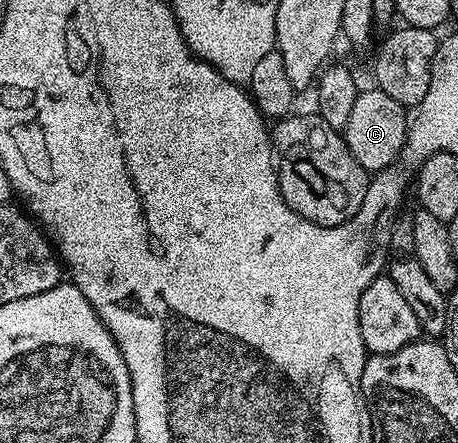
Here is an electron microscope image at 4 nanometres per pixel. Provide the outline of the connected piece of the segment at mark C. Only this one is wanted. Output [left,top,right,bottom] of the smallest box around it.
[342,89,410,173]

